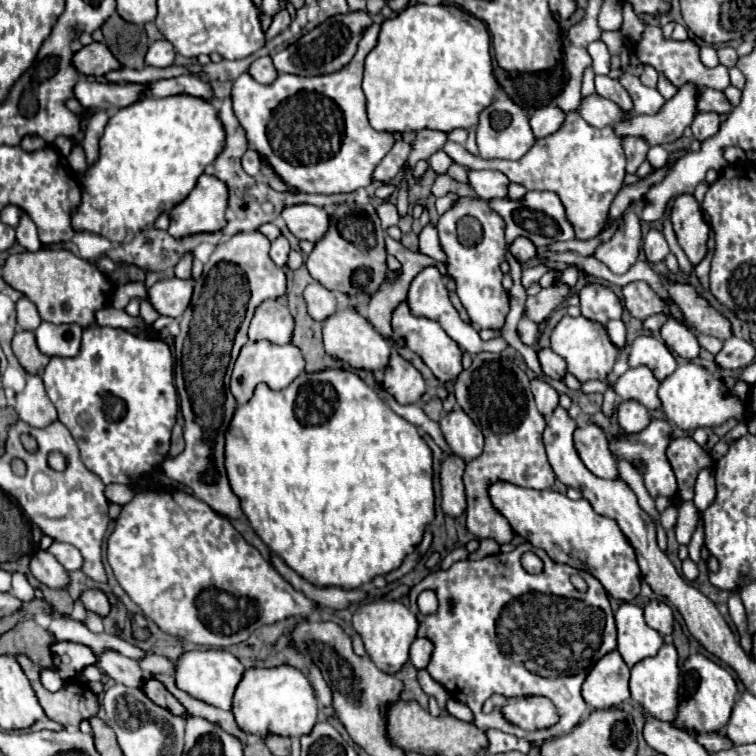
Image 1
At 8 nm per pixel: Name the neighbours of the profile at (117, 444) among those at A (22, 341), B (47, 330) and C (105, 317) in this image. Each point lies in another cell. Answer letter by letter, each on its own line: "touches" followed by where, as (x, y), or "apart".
A: touches (46, 365)
B: touches (77, 352)
C: touches (118, 327)

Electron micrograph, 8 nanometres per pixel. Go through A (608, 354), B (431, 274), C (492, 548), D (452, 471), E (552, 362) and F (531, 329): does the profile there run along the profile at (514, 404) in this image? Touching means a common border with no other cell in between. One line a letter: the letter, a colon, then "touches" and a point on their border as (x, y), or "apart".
A: apart
B: touches (488, 351)
C: touches (491, 539)
D: touches (464, 488)
E: apart
F: apart

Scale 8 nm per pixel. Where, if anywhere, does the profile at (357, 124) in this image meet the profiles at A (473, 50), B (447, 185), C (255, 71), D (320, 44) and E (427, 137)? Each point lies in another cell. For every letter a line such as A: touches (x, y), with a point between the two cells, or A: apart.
A: touches (363, 92)
B: apart
C: touches (259, 81)
D: touches (332, 71)
E: apart

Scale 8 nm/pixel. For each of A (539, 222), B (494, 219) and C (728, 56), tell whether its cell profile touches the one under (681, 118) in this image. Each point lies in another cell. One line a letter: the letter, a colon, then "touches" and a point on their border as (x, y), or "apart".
A: apart
B: apart
C: apart

